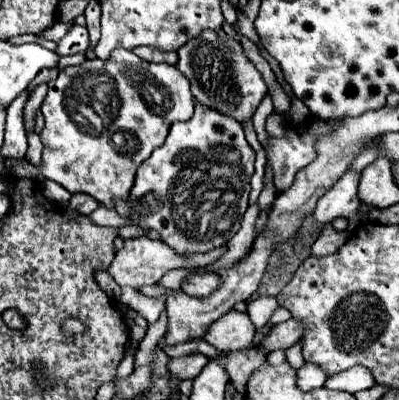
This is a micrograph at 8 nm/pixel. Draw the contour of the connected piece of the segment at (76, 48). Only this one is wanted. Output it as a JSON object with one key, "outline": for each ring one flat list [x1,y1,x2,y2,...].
{"outline":[[73,25,73,29,59,41,59,45,57,45,57,53,59,53,59,55,81,53,81,51,87,49,87,45,89,45,87,27,83,27,83,25]]}

